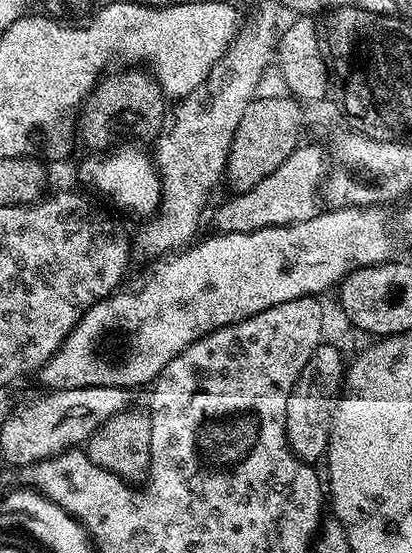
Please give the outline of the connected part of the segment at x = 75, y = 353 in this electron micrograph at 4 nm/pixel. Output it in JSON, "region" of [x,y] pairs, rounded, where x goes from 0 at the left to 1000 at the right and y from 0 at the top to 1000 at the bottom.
{"region":[[[917,374],[782,378],[748,400],[701,403],[694,410],[517,421],[502,432],[483,430],[468,443],[386,467],[337,519],[318,526],[289,523],[262,539],[226,548],[192,573],[189,586],[170,597],[141,637],[97,667],[102,693],[112,698],[104,702],[136,707],[158,700],[328,703],[342,693],[371,694],[417,646],[524,595],[558,591],[682,548],[779,535],[779,526],[828,514],[864,483],[949,474],[959,467],[956,421],[947,414],[947,392],[932,382],[939,380]]]}

